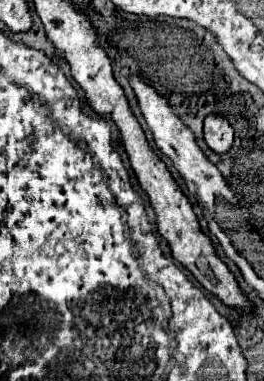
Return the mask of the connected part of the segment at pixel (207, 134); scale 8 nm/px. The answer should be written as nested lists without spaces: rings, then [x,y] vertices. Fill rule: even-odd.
[[[208,114],[204,120],[204,140],[214,152],[224,154],[232,146],[234,128],[222,114]]]

